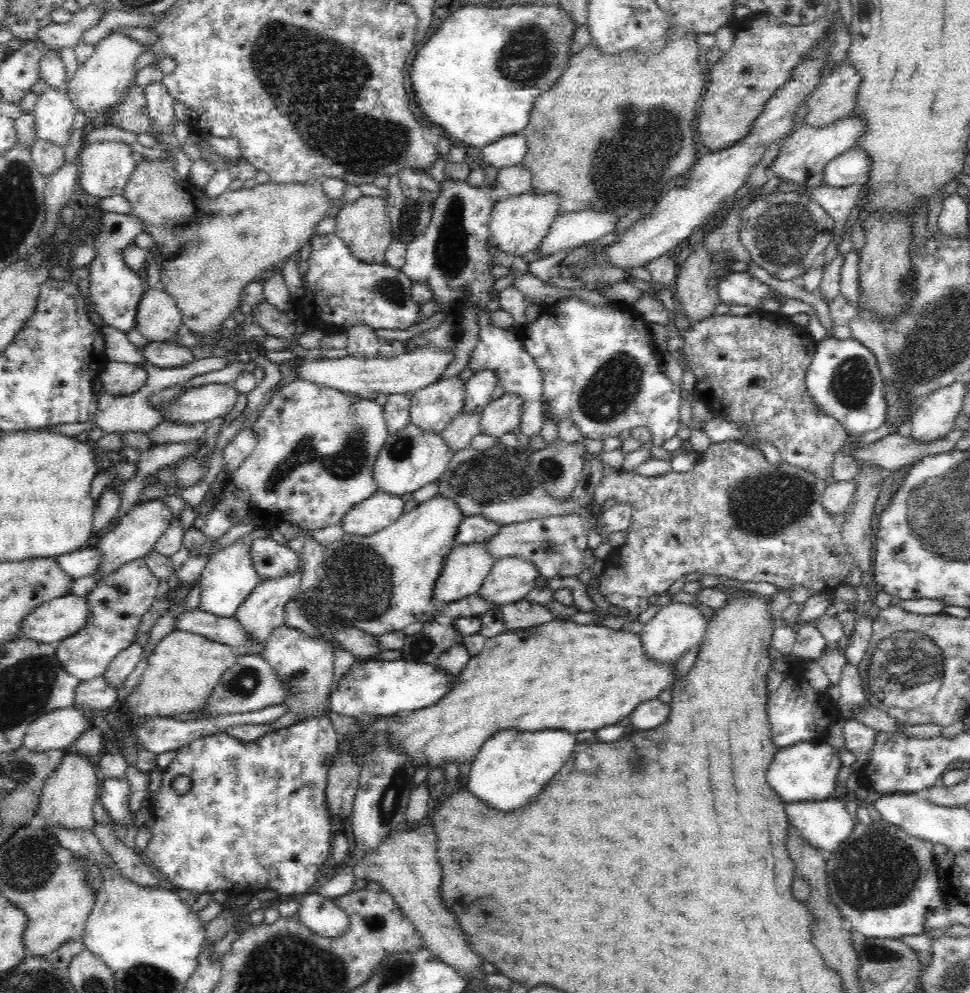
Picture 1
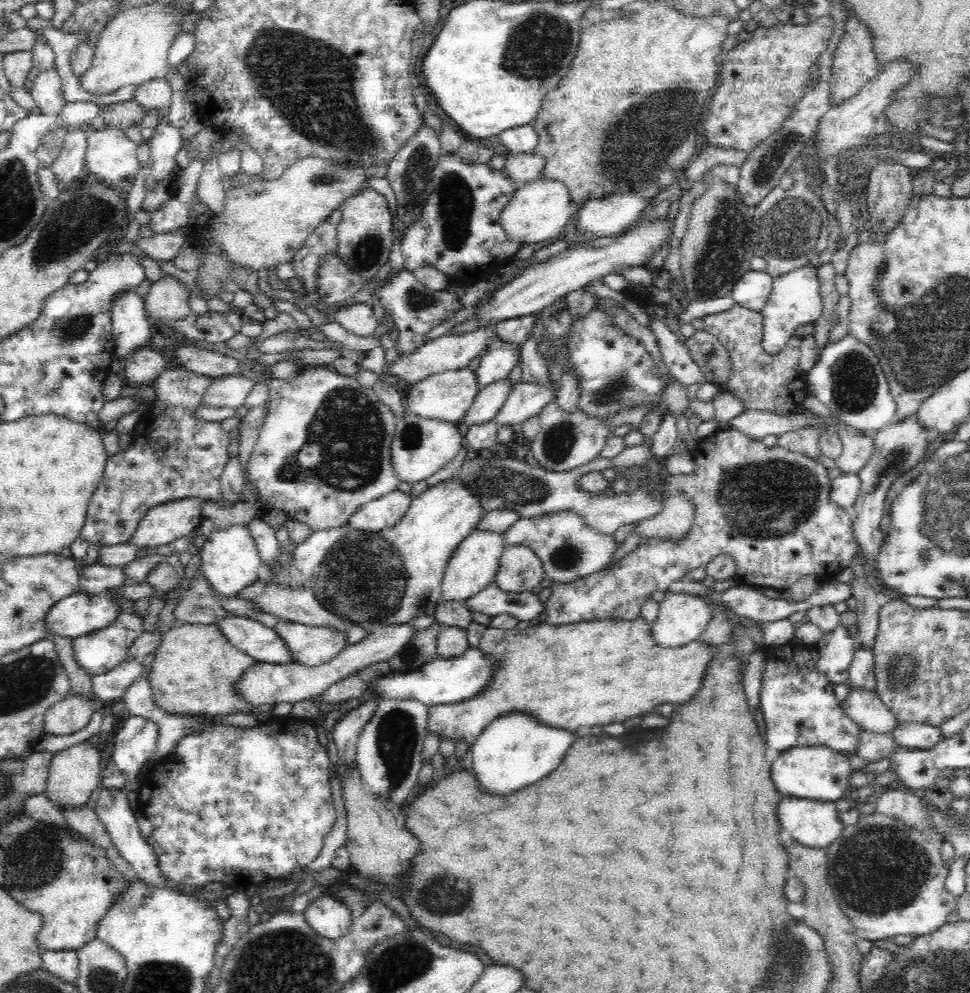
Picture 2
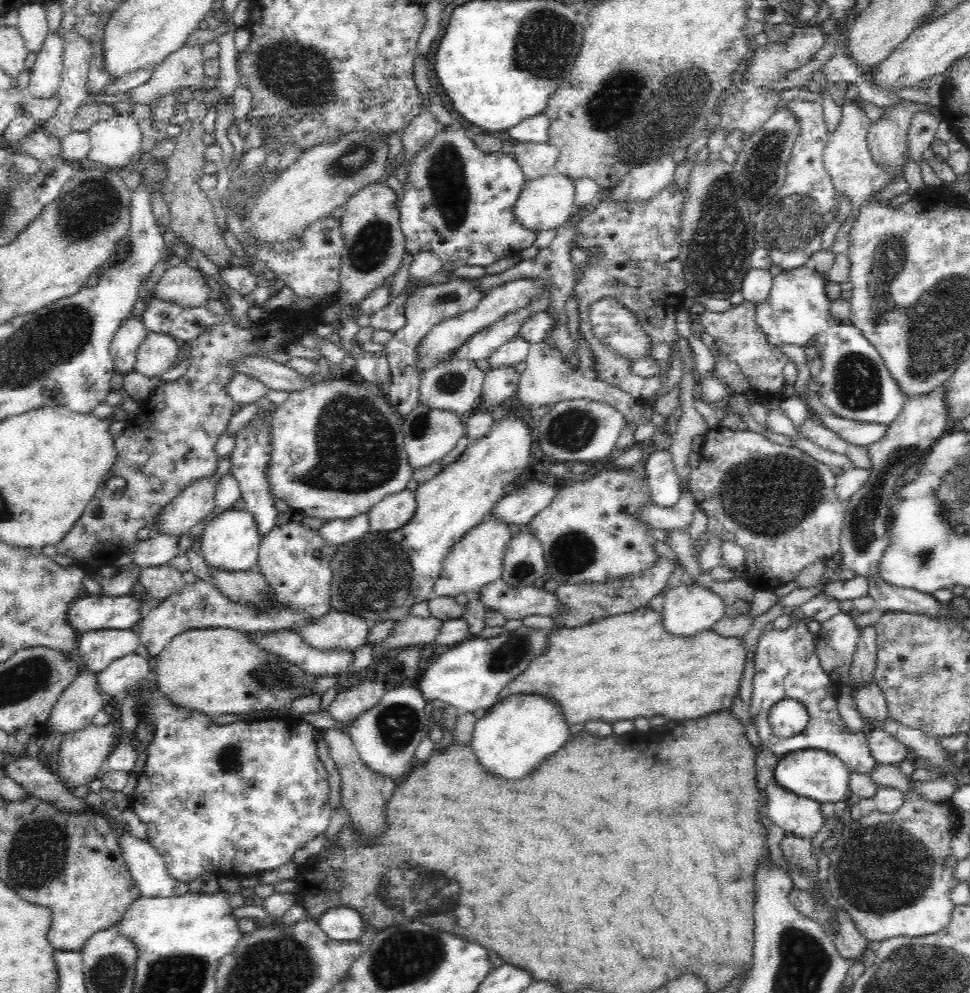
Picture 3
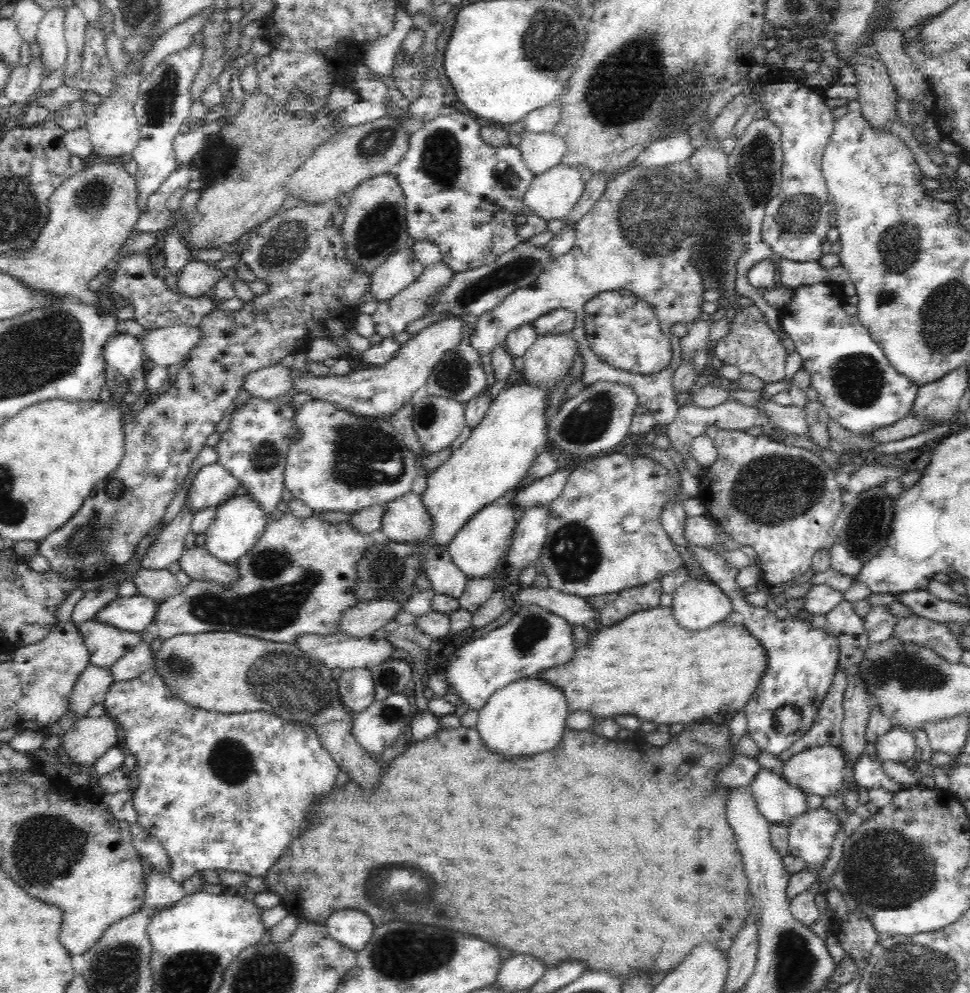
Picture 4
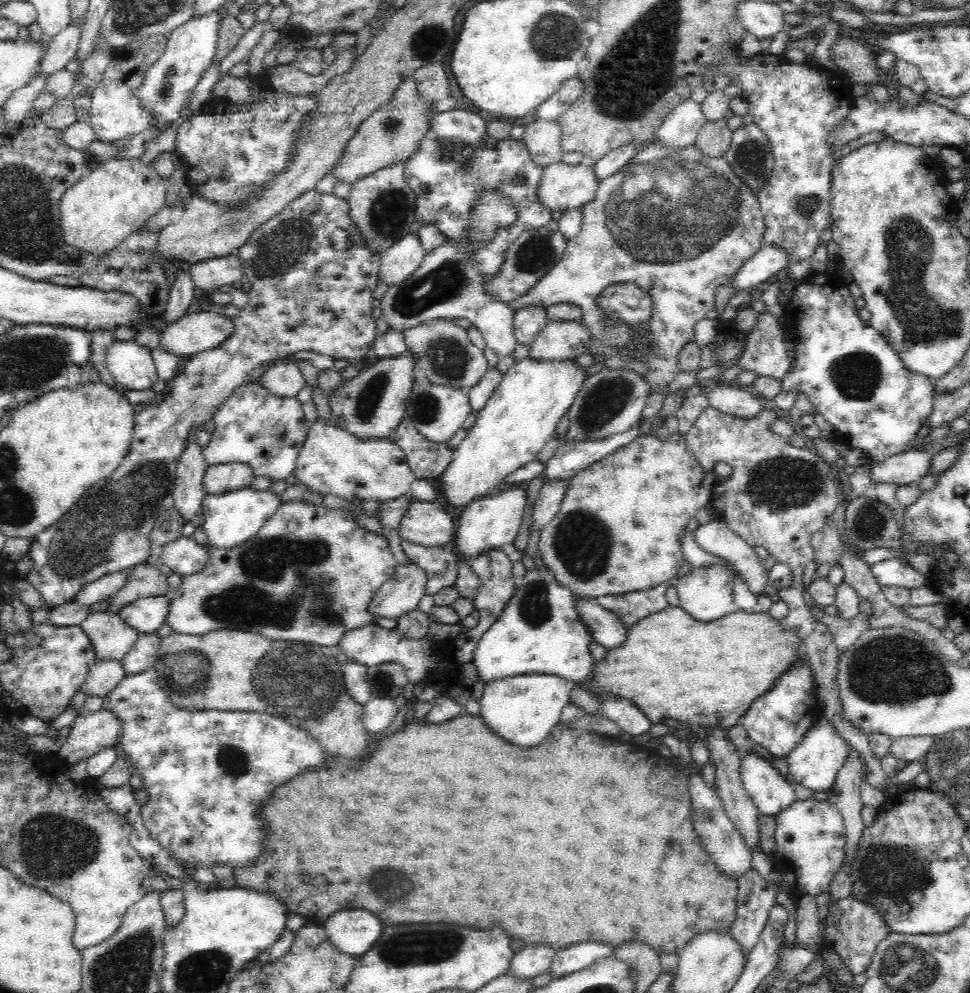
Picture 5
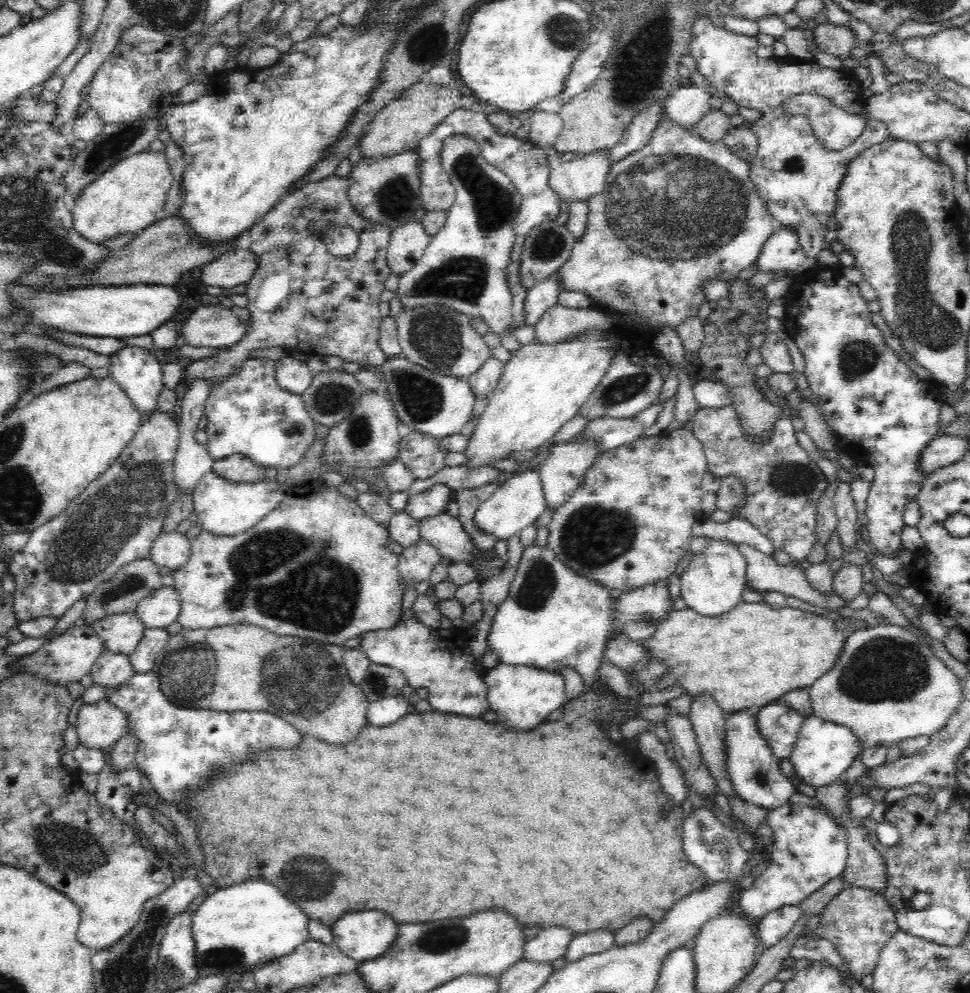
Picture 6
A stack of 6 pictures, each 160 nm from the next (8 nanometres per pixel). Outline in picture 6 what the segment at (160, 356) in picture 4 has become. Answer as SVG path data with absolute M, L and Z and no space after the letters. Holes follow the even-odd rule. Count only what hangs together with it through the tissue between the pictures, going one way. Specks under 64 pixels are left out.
M199 305L184 320L181 336L185 344L195 347L228 347L244 336L246 324L230 309L216 305Z

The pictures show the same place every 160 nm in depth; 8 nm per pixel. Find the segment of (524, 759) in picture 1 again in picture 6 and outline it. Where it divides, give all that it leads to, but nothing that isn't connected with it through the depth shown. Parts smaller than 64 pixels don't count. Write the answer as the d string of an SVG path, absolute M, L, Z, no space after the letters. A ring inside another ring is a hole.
M498 664L486 671L483 682L488 707L496 714L495 722L512 724L512 728L536 728L548 722L548 716L567 702L563 675L530 665Z

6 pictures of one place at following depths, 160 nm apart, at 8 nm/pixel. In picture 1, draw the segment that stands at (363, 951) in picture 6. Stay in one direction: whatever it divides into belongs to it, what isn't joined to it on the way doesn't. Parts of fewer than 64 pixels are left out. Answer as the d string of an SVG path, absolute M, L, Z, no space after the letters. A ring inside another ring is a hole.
M310 894L298 900L299 921L311 932L324 938L343 937L350 928L350 918L332 899Z

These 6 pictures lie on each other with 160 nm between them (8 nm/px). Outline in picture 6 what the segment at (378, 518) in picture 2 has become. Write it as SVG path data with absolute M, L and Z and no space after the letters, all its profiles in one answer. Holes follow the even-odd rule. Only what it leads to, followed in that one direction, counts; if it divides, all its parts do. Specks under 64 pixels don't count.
M448 513L436 514L436 516L426 516L416 520L418 523L419 539L430 547L433 547L442 558L448 563L462 562L468 565L468 558L473 554L473 545L470 543L469 537L462 531L462 525L458 521L458 517L450 516Z

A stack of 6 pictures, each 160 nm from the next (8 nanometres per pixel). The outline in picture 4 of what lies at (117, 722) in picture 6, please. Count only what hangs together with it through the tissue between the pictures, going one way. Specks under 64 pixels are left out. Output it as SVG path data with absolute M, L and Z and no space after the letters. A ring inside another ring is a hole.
M106 714L101 717L79 718L61 740L65 760L93 768L96 761L109 749L121 744L121 736L115 721Z

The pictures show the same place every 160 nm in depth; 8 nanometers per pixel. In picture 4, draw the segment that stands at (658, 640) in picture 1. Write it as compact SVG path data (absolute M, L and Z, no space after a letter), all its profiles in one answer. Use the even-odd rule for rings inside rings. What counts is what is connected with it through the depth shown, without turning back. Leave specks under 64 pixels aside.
M706 576L688 578L671 596L672 615L688 631L708 628L734 611L730 597Z

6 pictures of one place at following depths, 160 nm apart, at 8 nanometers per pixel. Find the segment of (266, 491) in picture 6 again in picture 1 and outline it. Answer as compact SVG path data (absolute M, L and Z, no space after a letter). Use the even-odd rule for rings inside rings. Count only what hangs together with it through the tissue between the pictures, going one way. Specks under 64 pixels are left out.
M243 539L238 540L220 552L214 553L207 561L205 568L199 577L200 598L198 608L204 612L221 617L234 617L238 607L250 596L258 582L258 573L252 567L250 560L251 544L242 544Z

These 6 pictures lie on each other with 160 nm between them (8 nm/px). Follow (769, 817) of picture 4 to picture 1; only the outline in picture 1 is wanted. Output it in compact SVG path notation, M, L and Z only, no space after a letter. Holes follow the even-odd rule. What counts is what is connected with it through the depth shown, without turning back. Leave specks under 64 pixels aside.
M800 801L785 810L790 826L797 828L813 848L833 853L856 829L857 821L846 811L844 801Z

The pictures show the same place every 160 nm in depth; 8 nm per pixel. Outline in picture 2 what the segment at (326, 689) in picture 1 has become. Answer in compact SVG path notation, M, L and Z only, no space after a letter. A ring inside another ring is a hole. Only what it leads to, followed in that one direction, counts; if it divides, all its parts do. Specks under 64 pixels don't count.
M264 612L259 616L261 622L284 640L292 663L315 667L330 662L344 648L347 634L334 627L298 624Z

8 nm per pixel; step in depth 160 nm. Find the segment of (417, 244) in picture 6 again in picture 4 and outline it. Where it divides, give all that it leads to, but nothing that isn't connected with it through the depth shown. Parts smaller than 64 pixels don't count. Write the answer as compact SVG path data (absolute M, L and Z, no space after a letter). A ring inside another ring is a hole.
M412 250L394 251L372 274L368 292L373 300L390 300L421 275L424 266L418 262Z

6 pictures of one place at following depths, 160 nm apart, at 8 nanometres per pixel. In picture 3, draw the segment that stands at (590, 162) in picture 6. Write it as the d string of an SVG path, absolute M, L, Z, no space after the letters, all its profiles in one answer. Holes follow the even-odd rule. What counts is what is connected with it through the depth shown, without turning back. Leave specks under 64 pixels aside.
M548 172L544 176L526 180L514 206L512 213L517 222L528 231L542 232L542 230L557 230L576 213L574 206L574 180L562 173Z

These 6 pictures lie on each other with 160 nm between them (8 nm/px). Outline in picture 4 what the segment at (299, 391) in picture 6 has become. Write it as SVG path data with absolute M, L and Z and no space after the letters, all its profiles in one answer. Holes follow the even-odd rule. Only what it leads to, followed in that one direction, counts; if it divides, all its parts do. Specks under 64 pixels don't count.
M280 364L256 370L244 378L242 389L259 400L280 398L286 390L292 389L288 372L289 369Z

